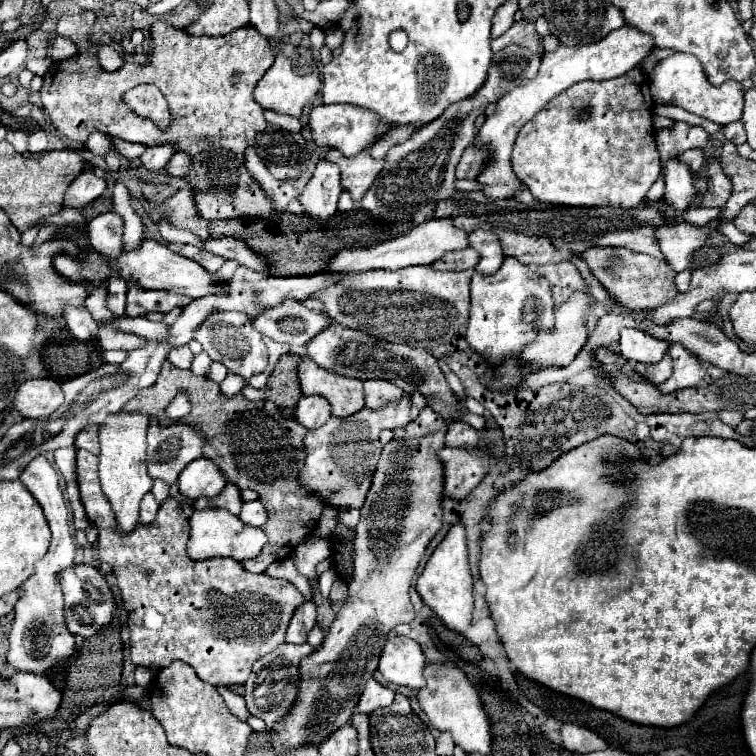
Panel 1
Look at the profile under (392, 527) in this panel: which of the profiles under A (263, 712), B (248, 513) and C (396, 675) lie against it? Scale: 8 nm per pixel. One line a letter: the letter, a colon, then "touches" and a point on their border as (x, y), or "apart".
A: touches (296, 692)
B: apart
C: touches (382, 650)

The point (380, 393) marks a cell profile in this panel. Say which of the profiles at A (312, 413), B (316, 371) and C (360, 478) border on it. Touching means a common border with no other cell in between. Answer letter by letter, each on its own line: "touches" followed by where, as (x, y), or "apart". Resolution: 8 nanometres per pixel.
A: apart
B: touches (363, 394)
C: touches (384, 404)

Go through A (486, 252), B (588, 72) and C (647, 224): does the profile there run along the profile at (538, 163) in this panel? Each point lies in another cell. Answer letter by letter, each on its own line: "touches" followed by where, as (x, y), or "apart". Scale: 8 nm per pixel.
A: apart
B: touches (546, 103)
C: touches (586, 207)

